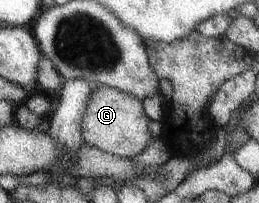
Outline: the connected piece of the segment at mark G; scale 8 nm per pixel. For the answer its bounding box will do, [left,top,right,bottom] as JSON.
[80,85,150,159]

